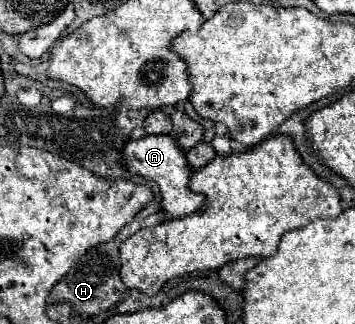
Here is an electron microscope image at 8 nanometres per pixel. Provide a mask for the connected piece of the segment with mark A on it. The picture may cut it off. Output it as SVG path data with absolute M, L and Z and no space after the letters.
M143 136L139 140L129 140L121 150L119 162L123 166L127 166L127 170L131 174L139 174L139 176L155 180L159 184L161 212L165 214L167 220L193 214L203 204L203 194L191 194L191 190L187 190L187 182L191 178L189 174L193 170L187 166L183 150L179 150L179 146L175 146L175 142L171 142L171 136Z

